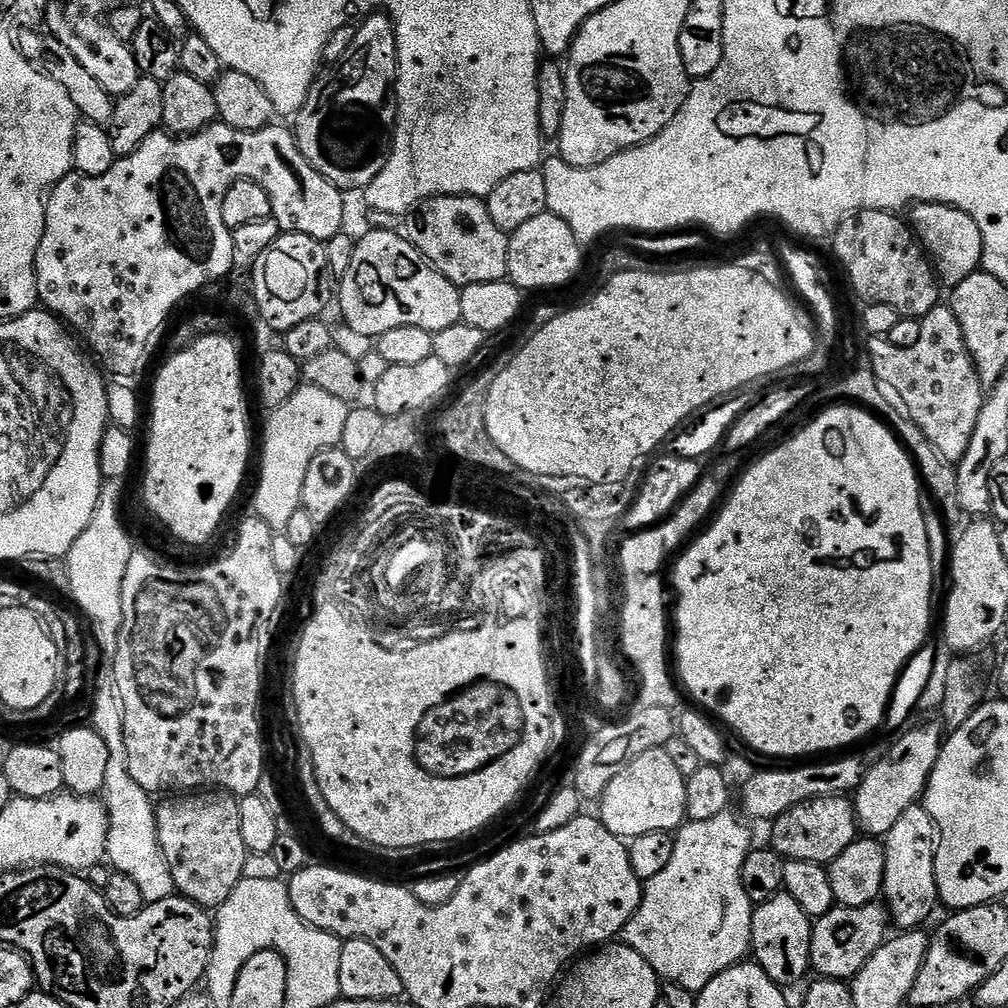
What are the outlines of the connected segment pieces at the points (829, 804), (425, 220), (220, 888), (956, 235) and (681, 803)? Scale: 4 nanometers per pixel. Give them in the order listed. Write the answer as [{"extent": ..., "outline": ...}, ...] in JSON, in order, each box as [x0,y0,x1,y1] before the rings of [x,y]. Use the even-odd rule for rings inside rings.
[{"extent":[770,796,858,866],"outline":[[[848,796],[814,798],[786,810],[786,814],[779,816],[771,828],[770,846],[785,861],[800,866],[827,866],[858,838],[856,806]]]},{"extent":[406,196,509,288],"outline":[[[432,196],[407,213],[406,238],[451,284],[465,288],[508,276],[509,233],[494,226],[487,203],[478,196]]]},{"extent":[155,792,250,910],"outline":[[[210,792],[207,794],[188,794],[176,796],[155,807],[156,825],[159,830],[159,844],[163,848],[163,856],[170,866],[171,877],[174,878],[177,891],[209,910],[219,909],[226,898],[234,890],[237,882],[245,877],[246,860],[250,854],[242,839],[239,801],[230,794]]]},{"extent":[910,204,984,286],"outline":[[[917,204],[911,209],[911,212],[910,227],[925,253],[930,257],[941,285],[954,286],[958,282],[962,282],[962,278],[970,278],[970,274],[977,272],[983,265],[984,239],[982,230],[978,230],[978,222],[974,222],[974,218],[970,218],[970,214],[952,207],[951,204]]]},{"extent":[598,748,686,838],"outline":[[[651,748],[638,758],[628,761],[599,797],[598,818],[615,836],[631,838],[650,834],[650,830],[675,833],[685,823],[686,777],[664,748]]]}]

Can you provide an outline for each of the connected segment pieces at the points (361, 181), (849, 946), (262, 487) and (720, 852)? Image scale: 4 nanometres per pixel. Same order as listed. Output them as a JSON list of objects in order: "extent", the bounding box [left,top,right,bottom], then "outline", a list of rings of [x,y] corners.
[{"extent":[294,10,399,190],"outline":[[[376,10],[371,14],[363,17],[359,21],[356,33],[354,34],[354,42],[350,42],[350,50],[346,50],[346,54],[342,54],[342,58],[336,64],[331,65],[327,69],[328,73],[317,75],[312,81],[312,89],[308,92],[306,102],[300,107],[299,112],[295,113],[294,131],[296,133],[296,141],[302,150],[304,157],[311,162],[314,170],[318,170],[318,174],[325,176],[330,183],[341,190],[349,190],[348,188],[360,188],[367,190],[370,182],[374,182],[374,178],[378,178],[378,174],[382,174],[382,170],[388,161],[388,155],[392,152],[393,132],[396,128],[396,61],[399,58],[399,52],[396,49],[398,43],[398,30],[392,25],[391,16],[383,11]]]},{"extent":[810,902,890,982],"outline":[[[877,902],[861,908],[832,907],[825,916],[815,917],[810,938],[811,971],[825,980],[851,982],[853,978],[874,958],[885,940],[889,939],[890,917],[887,907]]]},{"extent":[254,384,349,530],"outline":[[[304,384],[282,406],[271,409],[269,416],[272,417],[264,424],[264,457],[260,460],[260,485],[256,488],[254,512],[273,530],[287,529],[290,518],[301,511],[300,495],[302,482],[306,482],[306,470],[317,454],[341,443],[349,409],[349,405],[334,398],[334,394],[326,394],[326,390],[318,390],[313,384]]]},{"extent":[622,810,754,994],"outline":[[[729,810],[718,814],[718,818],[706,818],[706,822],[688,820],[675,833],[674,858],[670,858],[669,864],[655,878],[650,878],[643,885],[644,893],[640,899],[638,910],[634,914],[634,918],[630,918],[630,922],[622,933],[623,943],[634,949],[638,954],[642,954],[642,958],[646,958],[646,962],[650,962],[650,966],[656,971],[656,975],[660,977],[661,981],[677,984],[695,994],[699,994],[711,980],[718,978],[718,974],[722,974],[726,969],[741,963],[752,950],[752,909],[754,906],[750,902],[750,898],[746,898],[746,890],[742,890],[742,878],[740,875],[742,874],[742,862],[746,862],[749,852],[754,847],[754,841],[752,841],[751,830],[743,824],[745,821],[739,815],[736,817],[734,812]]]}]

